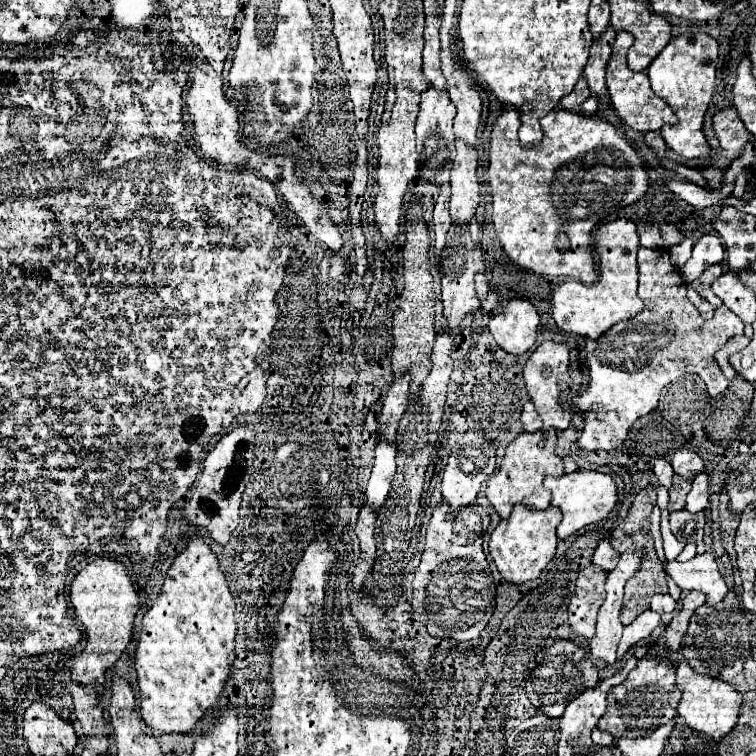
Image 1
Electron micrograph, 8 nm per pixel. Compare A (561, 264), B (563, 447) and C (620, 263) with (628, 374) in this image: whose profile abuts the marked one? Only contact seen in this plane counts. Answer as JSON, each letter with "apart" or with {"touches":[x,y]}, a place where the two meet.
{"A":"apart","B":{"touches":[578,438]},"C":{"touches":[603,333]}}

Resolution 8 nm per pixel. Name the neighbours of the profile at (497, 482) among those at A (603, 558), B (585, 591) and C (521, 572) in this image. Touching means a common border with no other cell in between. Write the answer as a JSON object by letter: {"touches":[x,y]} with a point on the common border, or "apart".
{"A":"apart","B":"apart","C":{"touches":[527,506]}}

